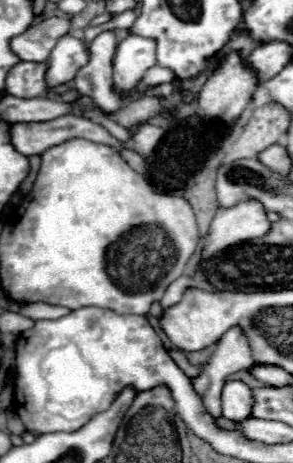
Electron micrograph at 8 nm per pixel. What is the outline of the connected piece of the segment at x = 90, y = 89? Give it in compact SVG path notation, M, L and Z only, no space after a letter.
M112 31L100 33L100 35L90 43L90 63L88 63L86 67L82 67L82 69L78 71L78 75L76 75L76 79L74 79L74 85L76 85L78 93L84 95L84 97L90 97L98 111L110 115L110 113L120 111L122 107L126 107L126 103L130 103L130 101L134 101L134 99L140 99L140 97L156 97L156 95L162 95L162 97L164 97L164 95L170 95L172 91L178 89L178 83L164 83L164 85L150 87L150 89L136 89L136 91L128 93L128 95L122 95L122 93L114 91L114 87L112 87L112 57L114 57L114 53L116 53L116 45L118 45L118 43L116 43L116 37L114 37Z

